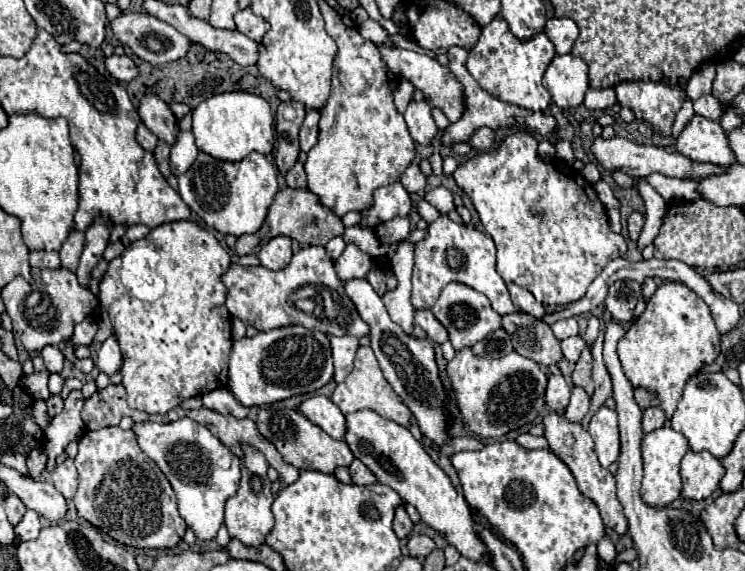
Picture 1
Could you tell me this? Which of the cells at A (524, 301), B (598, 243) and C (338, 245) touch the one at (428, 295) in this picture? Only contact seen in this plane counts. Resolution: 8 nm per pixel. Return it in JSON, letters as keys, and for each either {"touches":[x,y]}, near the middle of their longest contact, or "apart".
{"A":{"touches":[510,297]},"B":{"touches":[496,257]},"C":"apart"}

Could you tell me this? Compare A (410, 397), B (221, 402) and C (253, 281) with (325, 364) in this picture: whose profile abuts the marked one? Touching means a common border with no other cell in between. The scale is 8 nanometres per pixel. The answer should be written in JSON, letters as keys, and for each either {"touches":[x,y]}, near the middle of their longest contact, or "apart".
{"A":"apart","B":{"touches":[236,399]},"C":{"touches":[297,324]}}

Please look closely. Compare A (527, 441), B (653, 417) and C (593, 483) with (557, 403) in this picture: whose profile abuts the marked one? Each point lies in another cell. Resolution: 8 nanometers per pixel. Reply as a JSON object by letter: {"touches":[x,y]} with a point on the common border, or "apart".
{"A":"apart","B":"apart","C":{"touches":[556,413]}}

